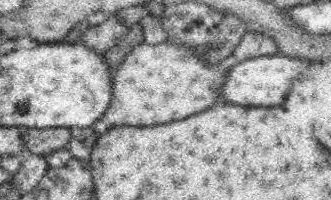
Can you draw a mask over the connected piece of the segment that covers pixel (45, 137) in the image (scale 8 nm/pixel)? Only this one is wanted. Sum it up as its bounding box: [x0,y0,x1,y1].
[21,127,74,155]

